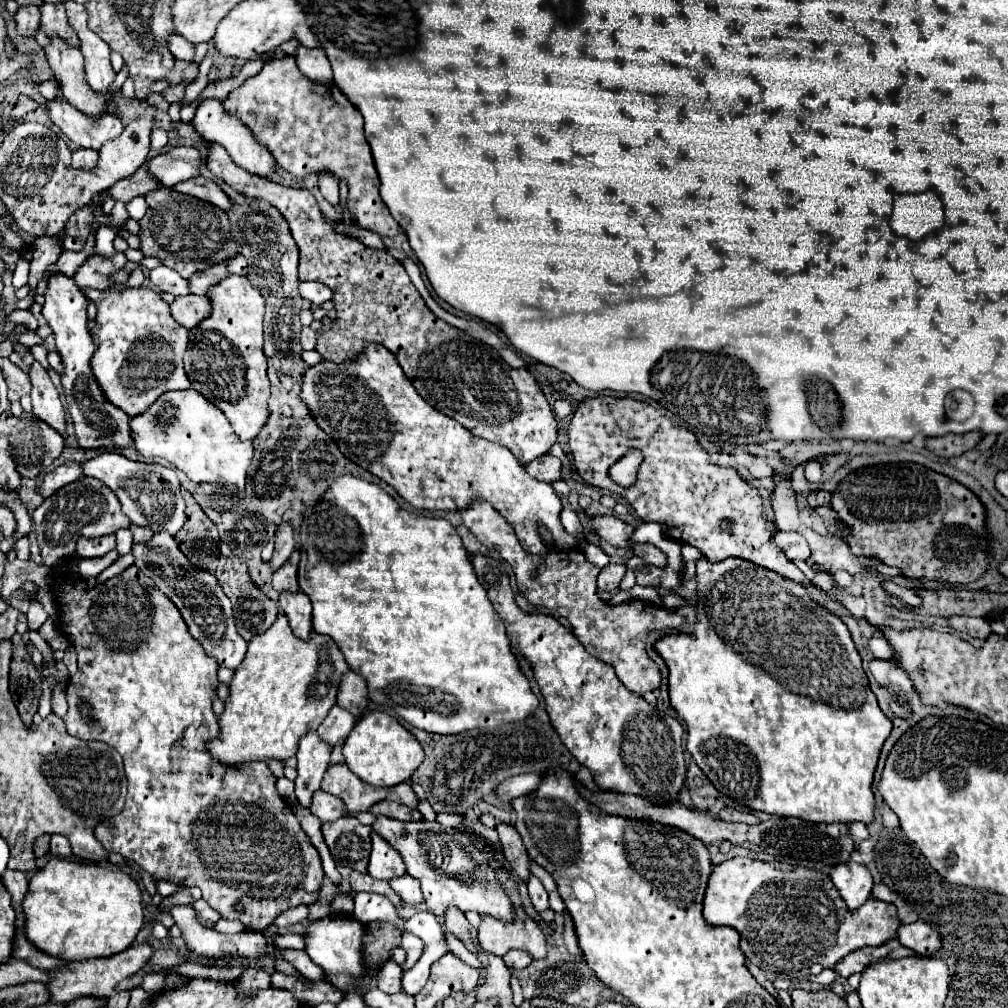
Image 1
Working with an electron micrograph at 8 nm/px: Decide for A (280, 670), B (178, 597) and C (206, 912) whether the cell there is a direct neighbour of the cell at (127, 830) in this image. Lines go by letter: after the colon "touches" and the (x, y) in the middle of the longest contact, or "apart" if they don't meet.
A: touches (222, 763)
B: touches (179, 613)
C: touches (212, 907)

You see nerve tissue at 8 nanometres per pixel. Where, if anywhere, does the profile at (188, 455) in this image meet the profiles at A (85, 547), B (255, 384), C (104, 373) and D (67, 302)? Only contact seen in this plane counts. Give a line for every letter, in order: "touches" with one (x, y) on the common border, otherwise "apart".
A: apart
B: touches (221, 411)
C: touches (158, 397)
D: touches (130, 431)

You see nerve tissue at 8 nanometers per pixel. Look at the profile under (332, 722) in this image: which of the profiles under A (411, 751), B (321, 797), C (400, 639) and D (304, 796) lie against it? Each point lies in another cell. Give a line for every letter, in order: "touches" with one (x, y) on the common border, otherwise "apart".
A: touches (351, 728)
B: apart
C: apart
D: touches (323, 739)

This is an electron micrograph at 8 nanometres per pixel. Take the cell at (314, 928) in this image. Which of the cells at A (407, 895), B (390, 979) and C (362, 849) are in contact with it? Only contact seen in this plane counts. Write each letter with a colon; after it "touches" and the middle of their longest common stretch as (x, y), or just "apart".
A: apart
B: touches (376, 979)
C: apart

